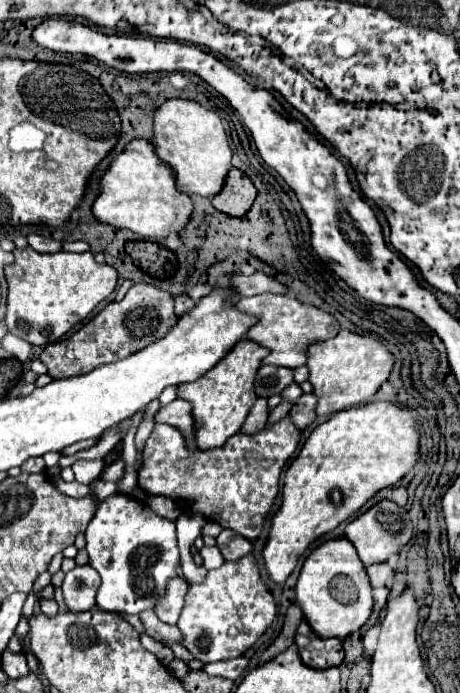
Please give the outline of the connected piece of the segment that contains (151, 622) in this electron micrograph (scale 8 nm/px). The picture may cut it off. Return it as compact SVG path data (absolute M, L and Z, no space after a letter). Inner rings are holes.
M144 611L140 615L142 623L144 623L144 629L150 637L154 637L156 641L160 643L180 643L182 645L182 633L178 631L178 627L172 627L172 625L166 625L162 623L154 611Z

